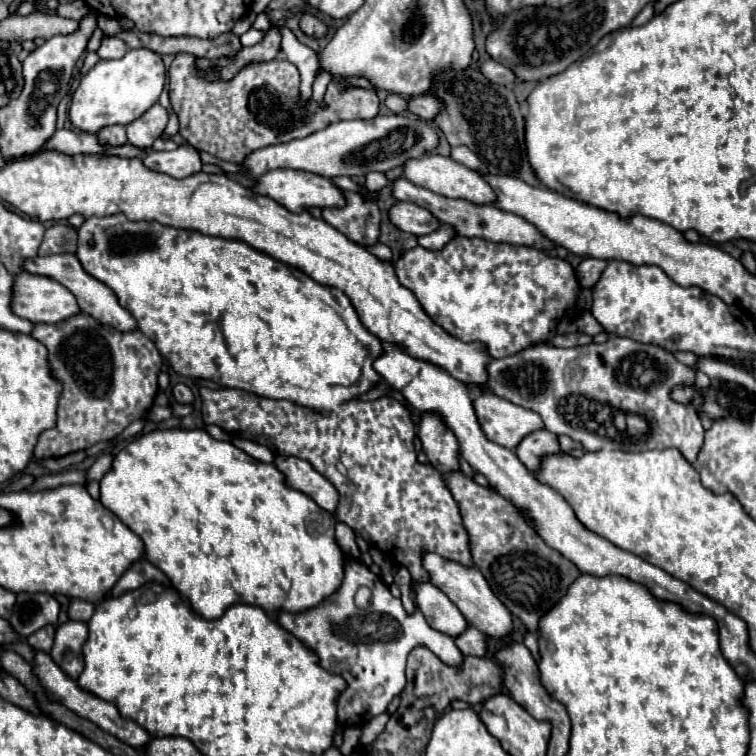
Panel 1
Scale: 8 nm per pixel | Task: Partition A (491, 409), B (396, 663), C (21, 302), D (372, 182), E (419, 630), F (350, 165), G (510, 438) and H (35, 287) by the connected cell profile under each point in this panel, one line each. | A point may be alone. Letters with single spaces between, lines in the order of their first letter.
A G
B E
C H
D
F

